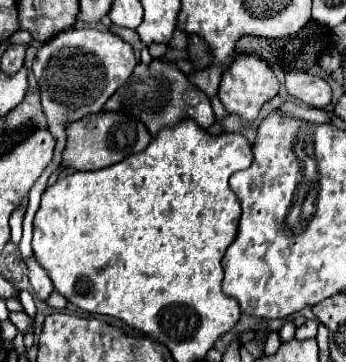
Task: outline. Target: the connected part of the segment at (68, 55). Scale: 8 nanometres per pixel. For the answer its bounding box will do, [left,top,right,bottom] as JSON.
[19,28,137,262]

